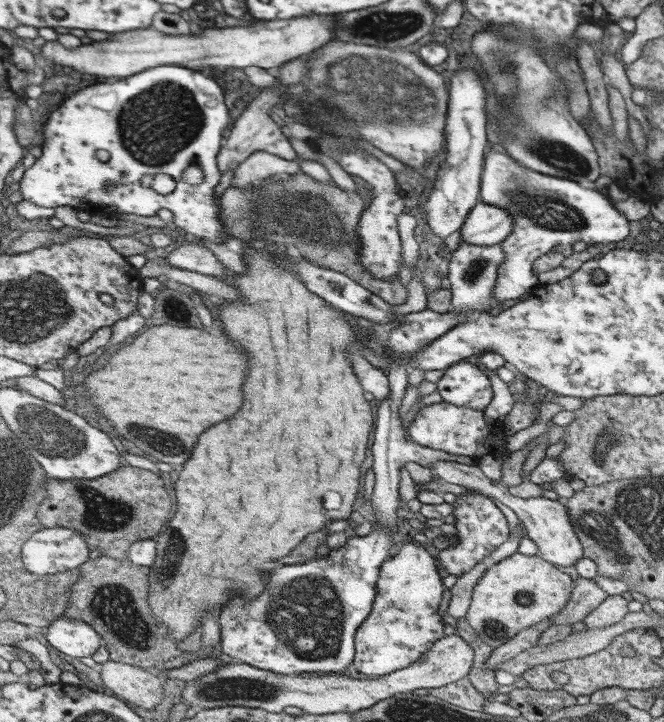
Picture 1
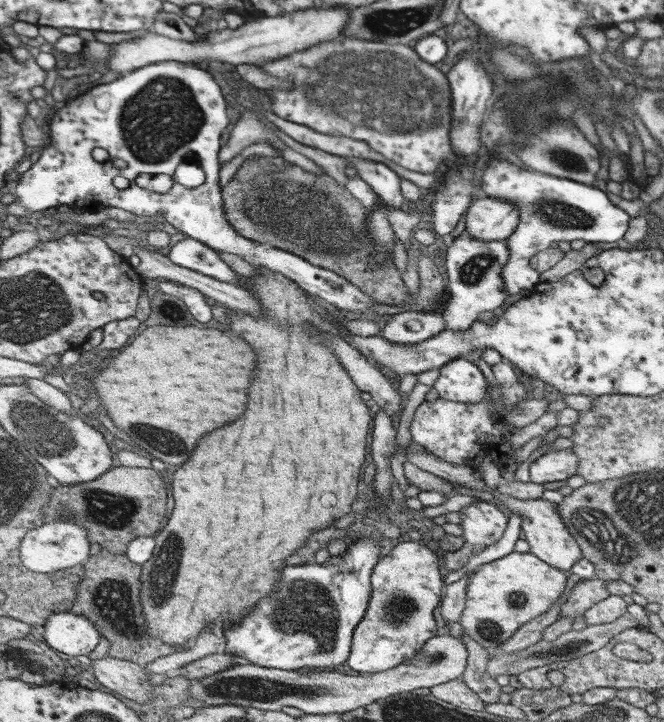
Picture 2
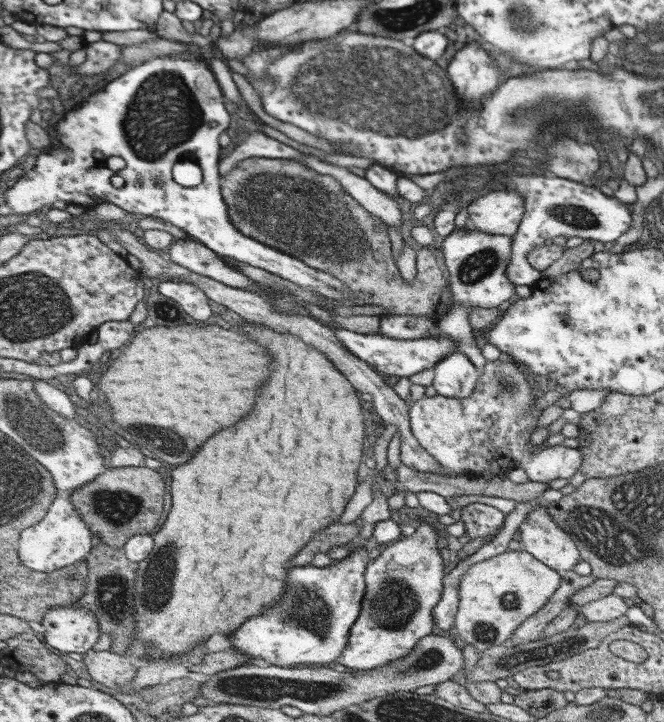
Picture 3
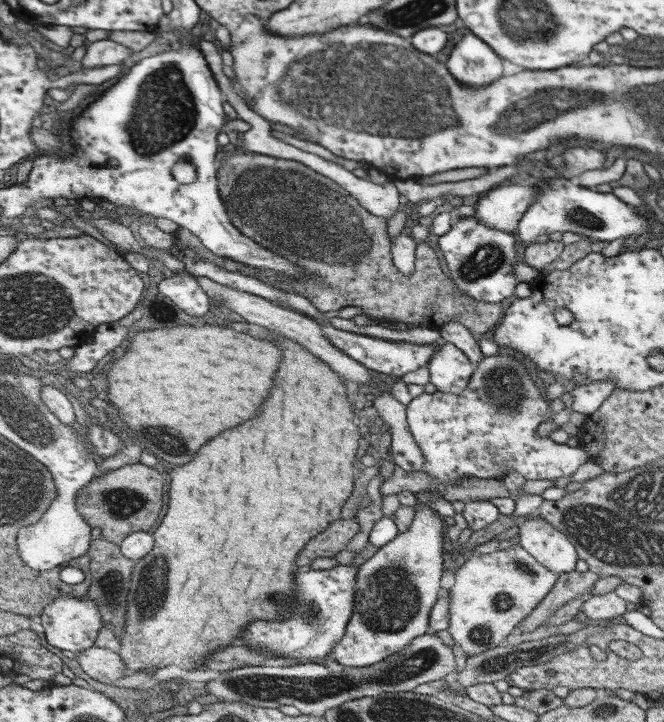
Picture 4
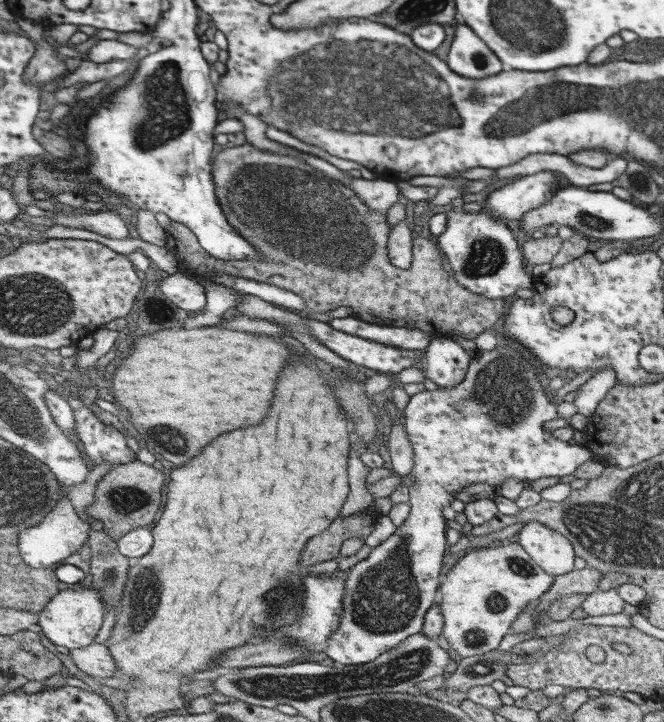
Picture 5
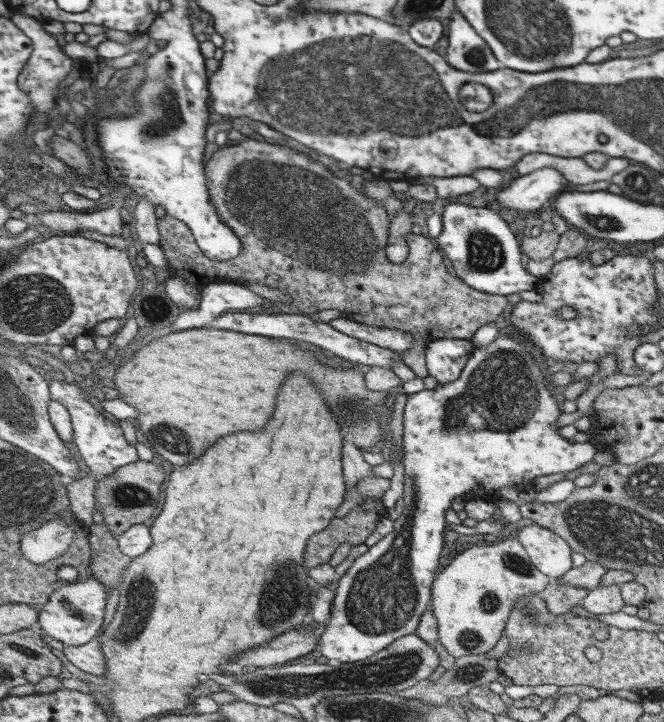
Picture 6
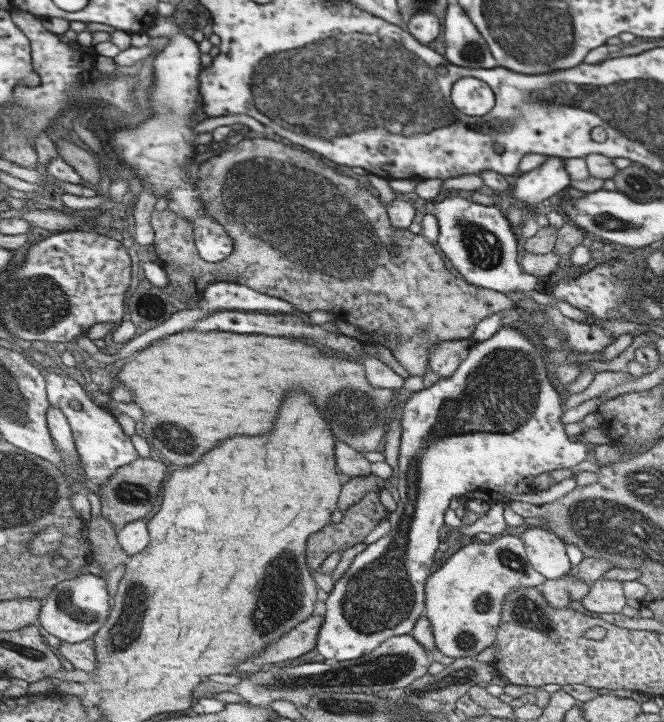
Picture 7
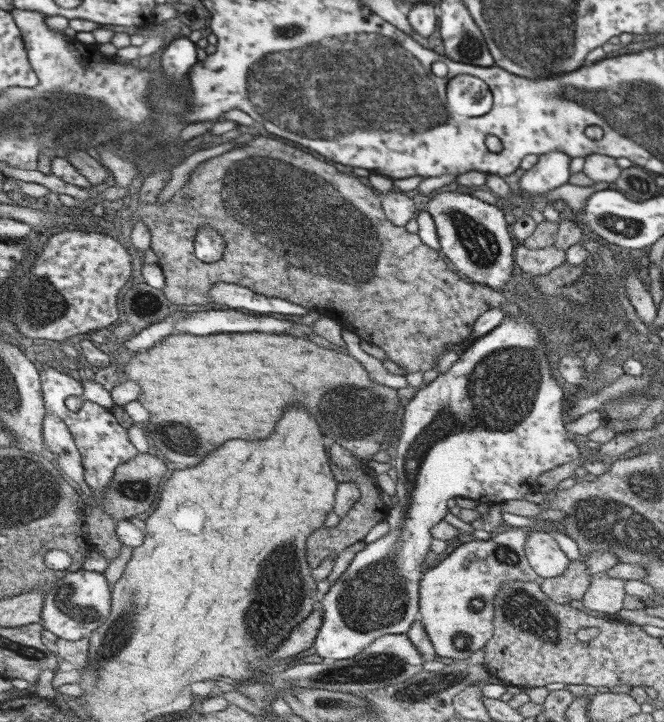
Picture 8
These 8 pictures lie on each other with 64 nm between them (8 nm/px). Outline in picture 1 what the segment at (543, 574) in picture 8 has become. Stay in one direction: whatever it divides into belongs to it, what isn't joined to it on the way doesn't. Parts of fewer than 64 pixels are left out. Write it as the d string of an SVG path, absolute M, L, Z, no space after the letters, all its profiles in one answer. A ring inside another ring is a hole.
M438 460L430 465L431 473L452 484L464 486L464 488L475 491L476 493L485 494L490 498L509 506L518 516L518 520L526 530L526 537L534 540L538 548L539 557L554 567L570 567L576 564L580 558L584 557L584 544L578 538L576 528L573 526L573 520L566 510L564 500L550 500L544 496L538 498L522 499L513 496L508 492L507 486L502 482L491 481L482 473L478 464L467 465L456 461Z

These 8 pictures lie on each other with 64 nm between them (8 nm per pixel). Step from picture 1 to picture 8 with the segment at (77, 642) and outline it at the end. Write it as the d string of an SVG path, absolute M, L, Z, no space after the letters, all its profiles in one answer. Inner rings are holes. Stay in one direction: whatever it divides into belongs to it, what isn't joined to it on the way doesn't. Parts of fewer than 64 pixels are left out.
M81 569L62 578L46 594L43 624L59 638L80 640L92 637L94 632L106 625L113 614L112 584L102 572Z

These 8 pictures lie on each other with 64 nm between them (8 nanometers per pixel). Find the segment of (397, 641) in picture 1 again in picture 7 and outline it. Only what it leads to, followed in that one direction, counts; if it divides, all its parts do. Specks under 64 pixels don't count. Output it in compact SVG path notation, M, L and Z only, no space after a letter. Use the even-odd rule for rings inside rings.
M510 325L502 326L498 329L498 332L492 335L492 338L484 340L482 342L477 341L469 351L469 355L466 360L462 361L462 364L458 365L456 373L452 373L452 376L446 378L440 378L434 385L429 388L419 390L413 393L403 404L403 412L401 414L401 443L400 454L398 457L398 492L400 494L400 500L398 500L396 510L390 512L390 516L387 518L391 524L391 531L372 544L368 544L366 550L354 558L351 562L350 568L346 570L346 573L334 583L334 589L329 593L327 600L325 601L325 613L323 616L323 624L319 631L317 638L316 650L318 650L318 656L324 656L328 660L352 660L360 658L364 654L370 653L370 651L378 648L378 645L390 638L390 636L400 636L402 634L411 635L414 626L424 616L425 604L425 583L429 575L432 573L432 564L434 564L434 554L438 550L438 531L440 527L444 525L444 512L448 506L450 506L450 500L452 498L458 498L458 496L466 496L466 498L482 499L484 502L496 503L494 500L484 500L484 496L494 496L494 494L500 494L504 498L510 498L514 494L523 495L527 492L533 491L534 483L539 474L544 472L555 471L562 468L572 468L576 464L580 464L583 460L592 458L593 447L582 445L578 446L577 442L570 442L568 440L568 434L564 432L564 424L560 422L560 416L564 414L562 410L562 400L560 400L560 392L554 387L554 378L548 379L548 372L546 371L546 363L544 363L545 351L538 349L530 341L530 338Z

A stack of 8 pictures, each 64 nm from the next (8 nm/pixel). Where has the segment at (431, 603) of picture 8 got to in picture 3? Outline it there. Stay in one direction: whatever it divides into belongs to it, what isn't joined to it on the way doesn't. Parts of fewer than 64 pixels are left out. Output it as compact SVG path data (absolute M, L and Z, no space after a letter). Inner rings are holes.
M507 550L472 564L458 582L459 604L453 627L464 644L483 653L508 642L520 626L545 608L559 588L561 574L552 571L529 552Z

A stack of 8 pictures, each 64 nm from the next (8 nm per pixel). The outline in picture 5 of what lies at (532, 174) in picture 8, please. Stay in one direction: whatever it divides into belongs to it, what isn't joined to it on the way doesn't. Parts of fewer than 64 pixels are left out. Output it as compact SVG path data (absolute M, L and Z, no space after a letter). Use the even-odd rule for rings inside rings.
M555 171L521 177L492 191L482 210L507 225L508 220L521 220L528 212L543 206L552 190L556 190L559 185Z

